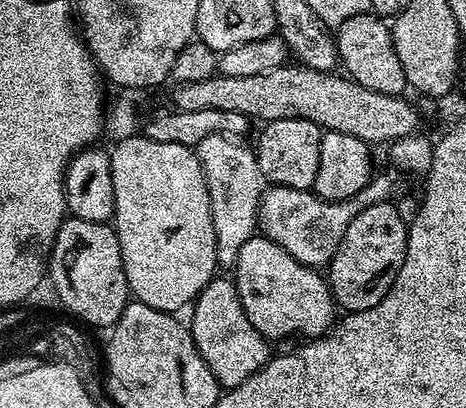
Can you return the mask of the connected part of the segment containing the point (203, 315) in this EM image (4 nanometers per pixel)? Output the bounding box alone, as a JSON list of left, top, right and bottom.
[190,278,272,389]

